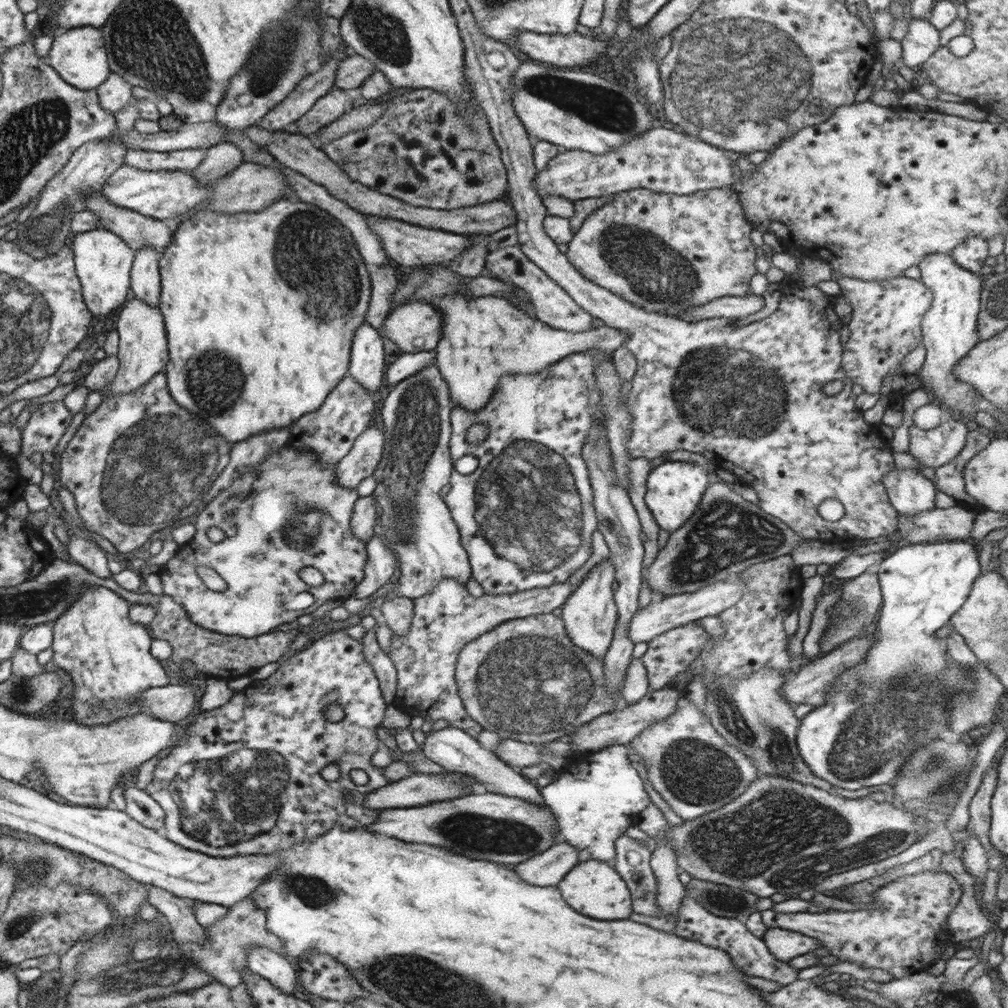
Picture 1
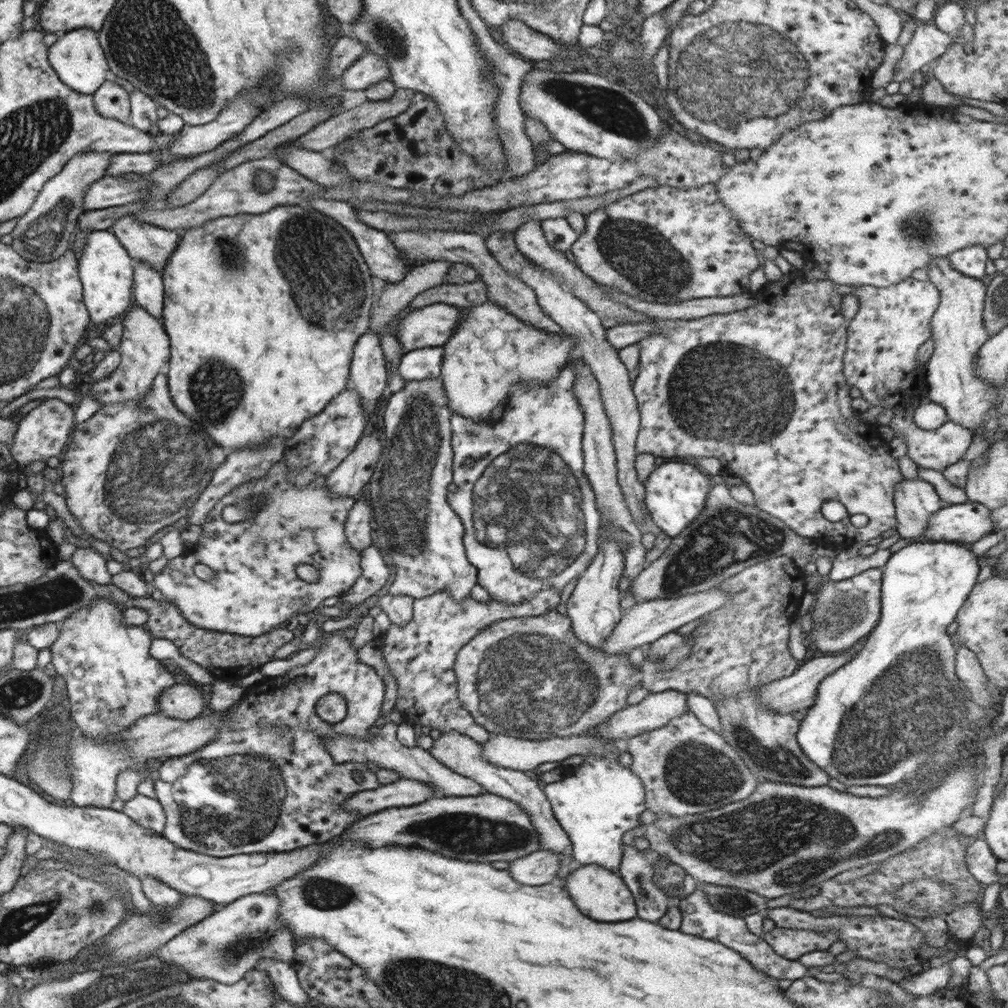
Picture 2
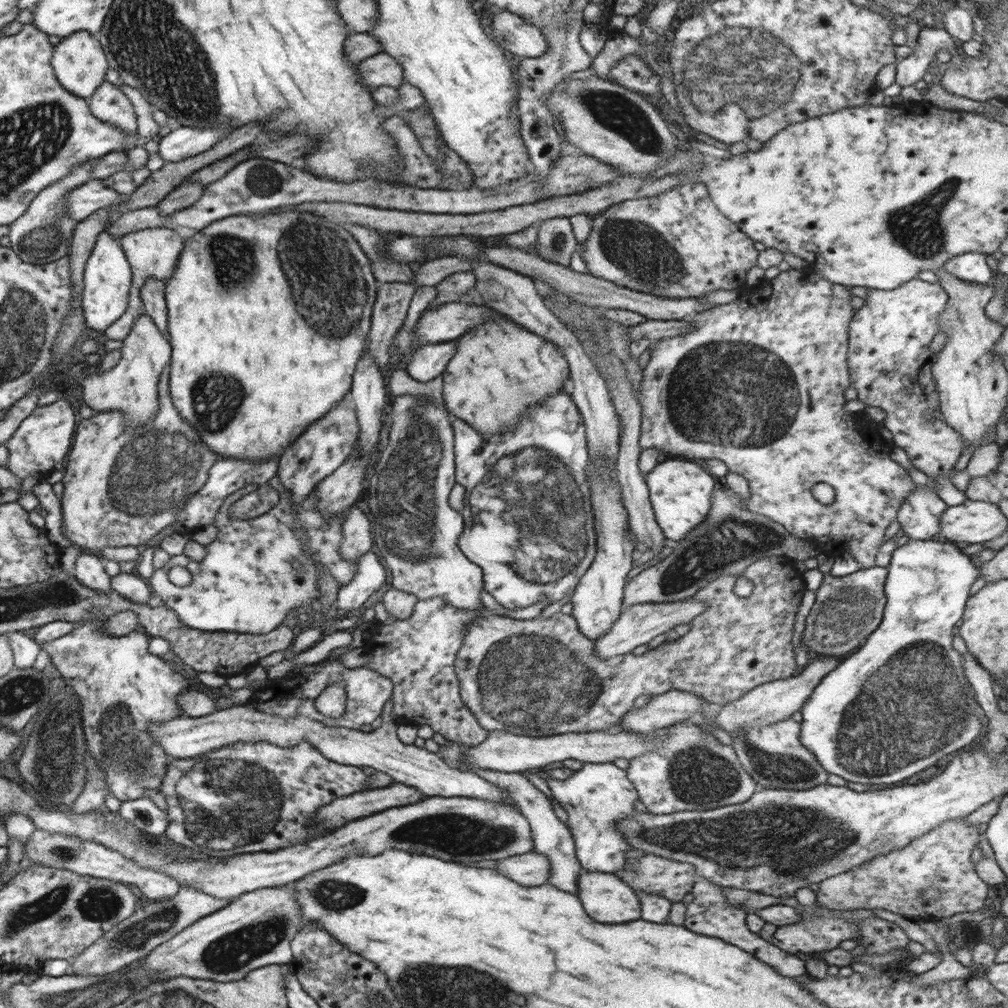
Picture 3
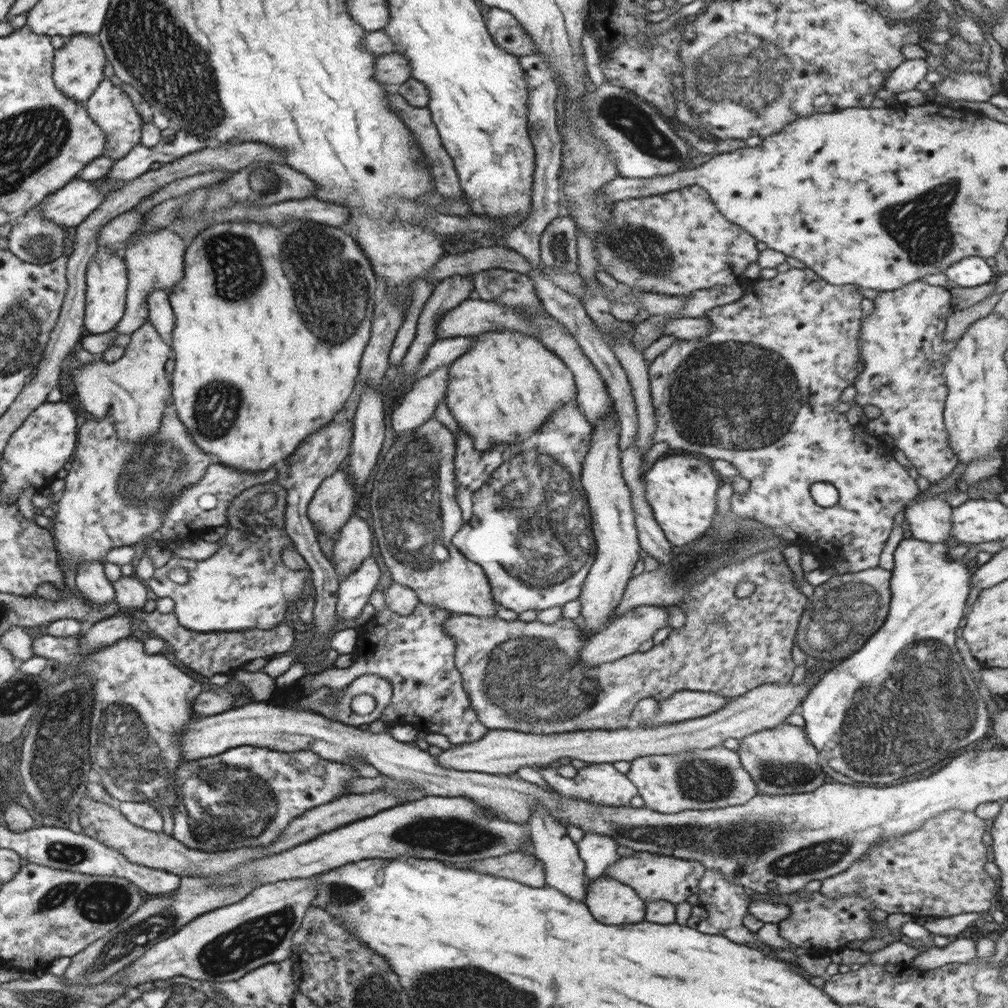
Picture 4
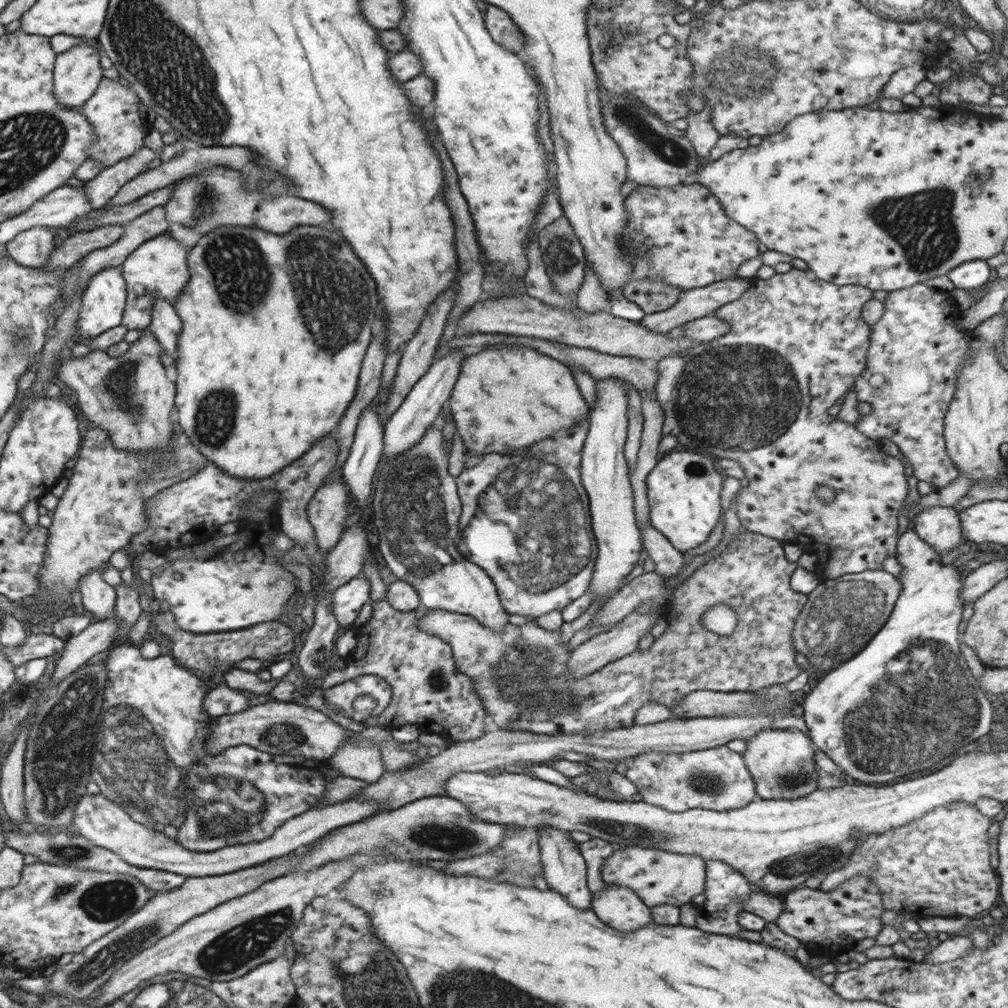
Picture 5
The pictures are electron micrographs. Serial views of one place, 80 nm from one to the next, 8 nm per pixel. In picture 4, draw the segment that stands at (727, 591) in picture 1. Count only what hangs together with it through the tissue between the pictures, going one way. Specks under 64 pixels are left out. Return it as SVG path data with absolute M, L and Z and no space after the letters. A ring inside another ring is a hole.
M638 606L624 616L614 618L602 631L587 639L581 650L581 659L589 667L610 662L622 657L627 658L629 654L636 654L638 646L646 640L650 640L664 626L668 625L668 610L658 606Z

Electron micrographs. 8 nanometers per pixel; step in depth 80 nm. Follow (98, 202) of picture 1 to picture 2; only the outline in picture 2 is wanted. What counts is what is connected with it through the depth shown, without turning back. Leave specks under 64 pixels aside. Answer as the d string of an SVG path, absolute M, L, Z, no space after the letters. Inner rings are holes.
M126 213L117 218L110 230L118 237L120 244L124 245L134 263L150 264L152 270L161 273L181 235L177 230L143 223L135 215L138 213Z

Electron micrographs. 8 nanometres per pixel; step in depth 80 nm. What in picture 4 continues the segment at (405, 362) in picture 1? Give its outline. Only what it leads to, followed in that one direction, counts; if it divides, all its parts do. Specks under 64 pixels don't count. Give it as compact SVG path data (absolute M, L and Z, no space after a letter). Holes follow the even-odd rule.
M472 336L438 339L429 350L426 351L422 362L419 364L416 378L424 378L437 368L445 364L451 364L451 362L454 362L459 356L462 356L474 341L475 338Z

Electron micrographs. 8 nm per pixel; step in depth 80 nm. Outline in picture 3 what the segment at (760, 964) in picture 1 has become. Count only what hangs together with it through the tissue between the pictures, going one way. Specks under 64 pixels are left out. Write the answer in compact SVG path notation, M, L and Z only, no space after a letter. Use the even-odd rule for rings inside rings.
M698 878L693 884L691 890L694 899L692 902L701 906L702 913L698 914L700 922L693 926L690 926L690 922L686 920L683 922L683 926L686 926L688 930L692 932L708 935L719 938L720 940L727 941L729 944L747 951L748 953L756 956L756 959L771 965L776 968L776 973L784 977L799 977L806 974L805 962L797 958L795 955L788 955L782 950L778 949L772 942L765 941L760 935L754 932L750 932L750 929L745 923L747 912L744 912L737 906L731 906L723 894L723 890L717 884L710 882L707 878Z

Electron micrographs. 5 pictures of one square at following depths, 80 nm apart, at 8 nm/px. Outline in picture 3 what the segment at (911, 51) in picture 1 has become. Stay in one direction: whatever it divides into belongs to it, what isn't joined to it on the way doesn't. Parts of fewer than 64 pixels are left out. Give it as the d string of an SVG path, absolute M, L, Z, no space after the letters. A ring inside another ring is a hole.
M924 28L913 47L914 52L897 62L895 83L902 87L914 85L926 72L932 70L939 50L954 49L954 38L945 29Z

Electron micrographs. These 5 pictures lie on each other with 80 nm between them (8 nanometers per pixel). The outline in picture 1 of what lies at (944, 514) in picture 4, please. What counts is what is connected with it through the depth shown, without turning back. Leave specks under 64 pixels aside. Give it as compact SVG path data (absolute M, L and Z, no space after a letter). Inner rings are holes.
M896 469L884 474L884 489L898 515L911 517L918 512L936 509L938 491L935 485L915 469Z

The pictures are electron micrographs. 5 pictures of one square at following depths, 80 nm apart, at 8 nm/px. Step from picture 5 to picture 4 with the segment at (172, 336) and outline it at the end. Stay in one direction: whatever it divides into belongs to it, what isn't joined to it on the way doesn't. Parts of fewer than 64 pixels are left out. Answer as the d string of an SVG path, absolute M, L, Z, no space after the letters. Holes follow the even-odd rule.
M152 289L147 298L149 312L148 320L154 325L160 338L167 344L172 344L172 331L175 325L174 313L164 289Z

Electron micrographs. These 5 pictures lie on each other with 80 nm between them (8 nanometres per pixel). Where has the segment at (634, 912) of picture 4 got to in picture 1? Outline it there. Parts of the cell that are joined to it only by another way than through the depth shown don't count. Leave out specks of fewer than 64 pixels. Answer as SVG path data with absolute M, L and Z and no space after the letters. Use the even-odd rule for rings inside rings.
M601 860L579 862L566 873L557 887L568 906L584 916L596 920L622 920L630 918L633 913L630 891L612 863Z

